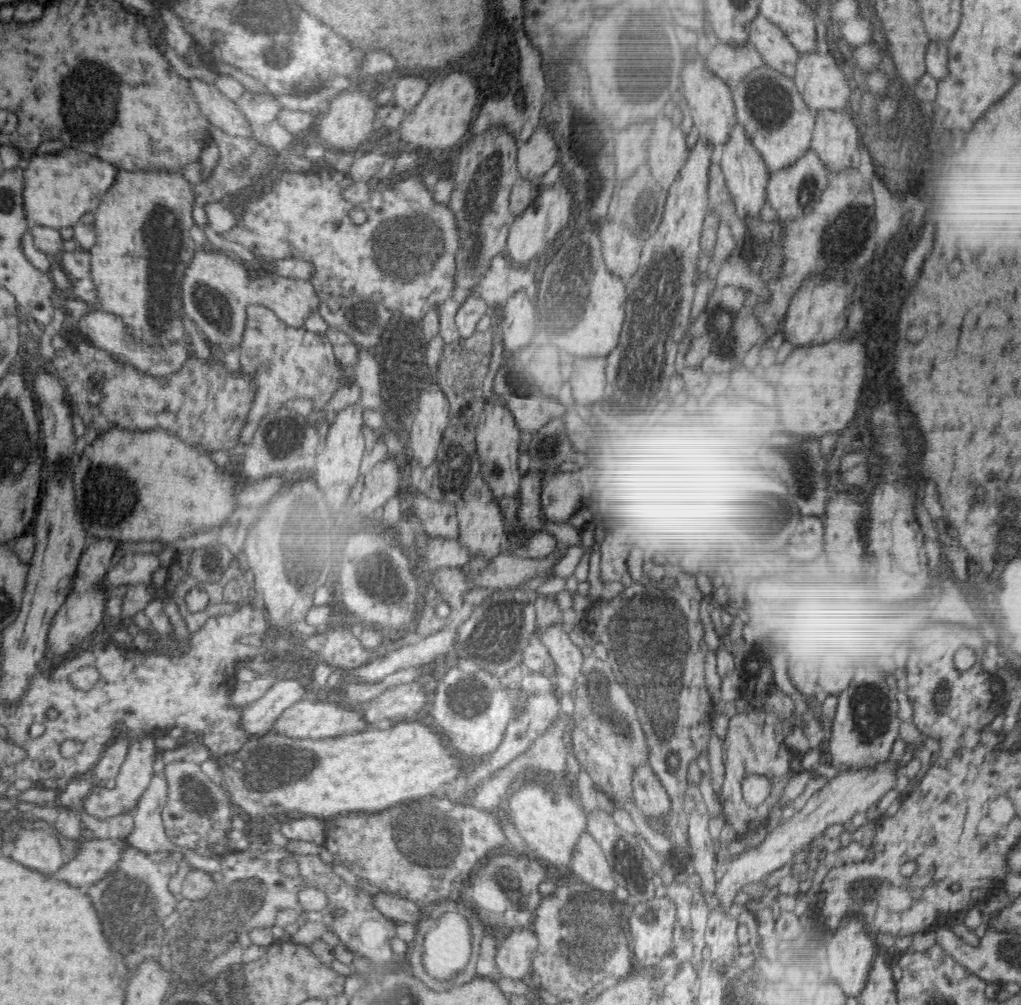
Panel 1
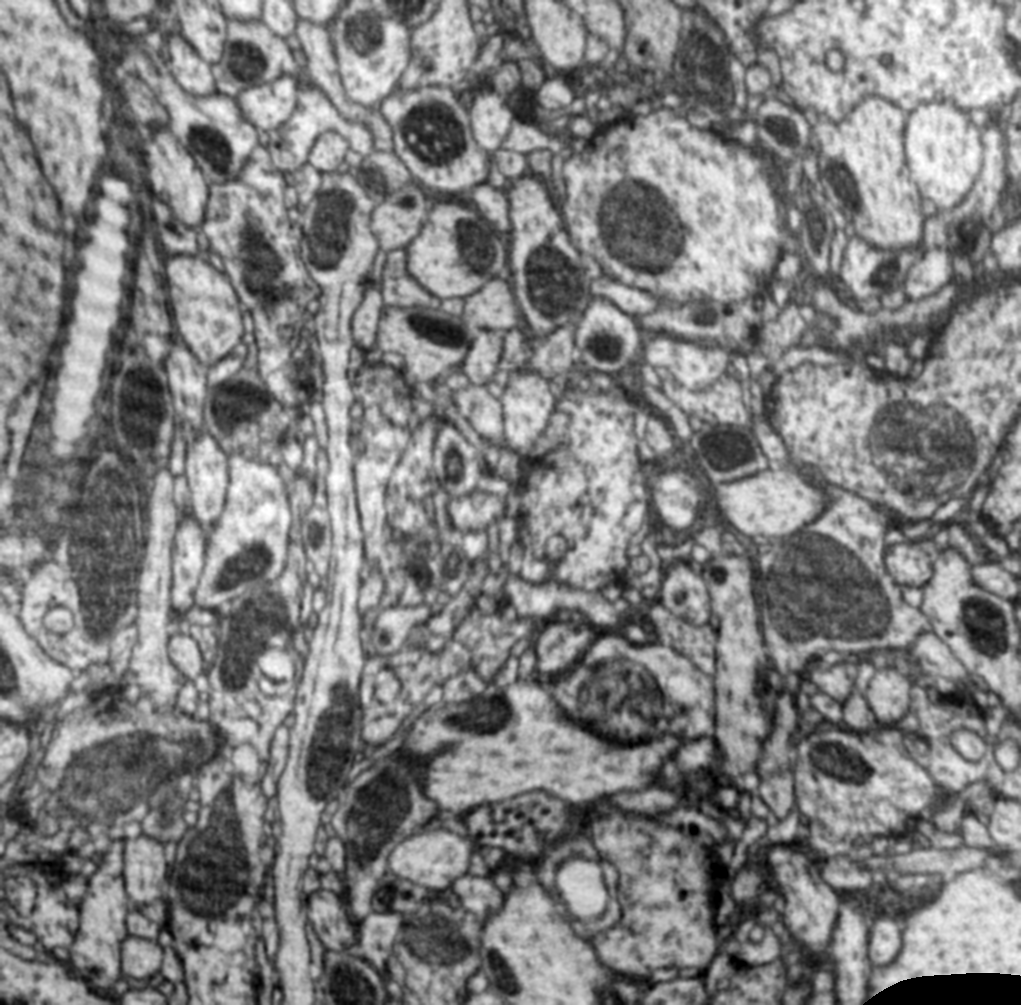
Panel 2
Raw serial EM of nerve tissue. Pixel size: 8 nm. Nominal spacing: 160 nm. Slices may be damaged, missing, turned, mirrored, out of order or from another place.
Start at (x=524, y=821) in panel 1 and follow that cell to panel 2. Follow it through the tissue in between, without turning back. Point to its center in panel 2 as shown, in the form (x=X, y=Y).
(x=434, y=859)

